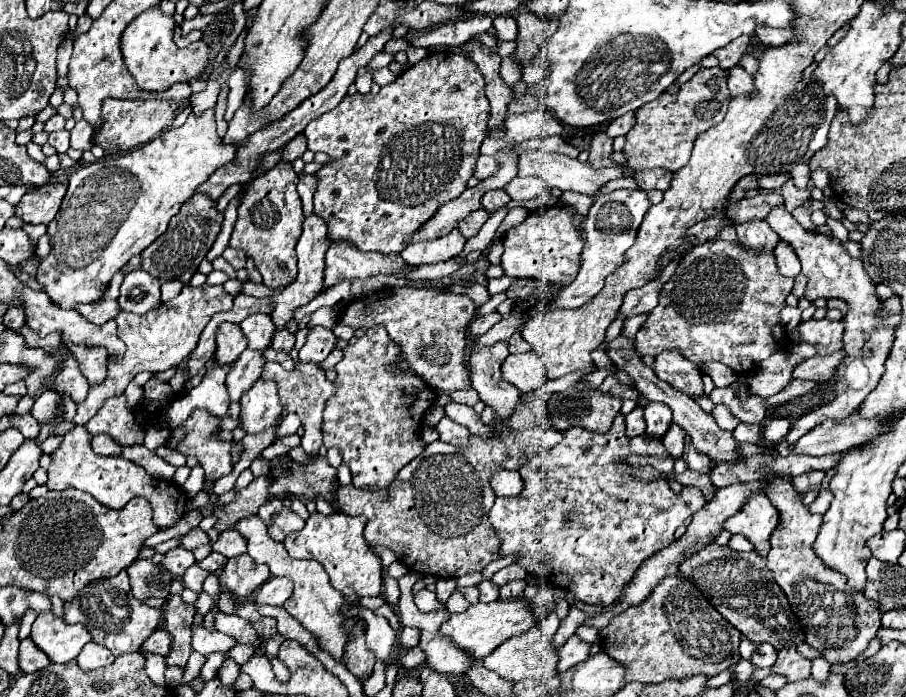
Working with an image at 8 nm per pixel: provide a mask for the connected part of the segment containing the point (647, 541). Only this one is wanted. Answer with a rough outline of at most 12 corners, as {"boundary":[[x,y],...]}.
{"boundary":[[564,431],[488,519],[530,575],[612,605],[706,505],[634,477],[658,437]]}

